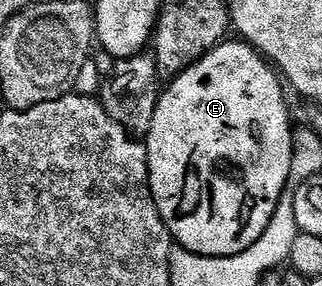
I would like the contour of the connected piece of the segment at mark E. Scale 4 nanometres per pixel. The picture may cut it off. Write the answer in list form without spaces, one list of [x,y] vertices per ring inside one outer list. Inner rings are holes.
[[[234,41],[235,43],[220,42],[219,46],[207,52],[202,59],[199,59],[192,67],[187,67],[181,74],[174,76],[167,88],[162,88],[155,104],[155,111],[151,114],[151,124],[145,128],[145,146],[147,148],[147,182],[151,198],[155,200],[155,208],[159,210],[159,215],[163,218],[163,224],[167,226],[167,232],[170,233],[172,240],[182,250],[191,251],[194,255],[204,255],[210,259],[224,259],[233,257],[261,233],[269,225],[273,213],[277,209],[279,200],[284,198],[283,191],[291,179],[291,157],[293,154],[293,126],[287,117],[287,107],[283,97],[283,91],[279,84],[272,81],[273,67],[264,56],[260,55],[254,47],[243,41]]]

